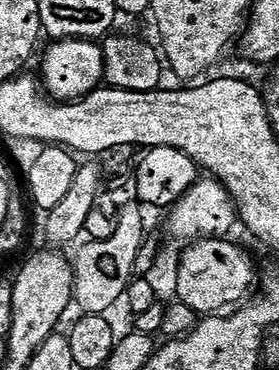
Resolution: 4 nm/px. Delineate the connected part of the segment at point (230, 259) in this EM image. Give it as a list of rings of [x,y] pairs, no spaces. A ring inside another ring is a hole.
[[[202,238],[186,247],[189,249],[177,264],[176,299],[180,303],[191,306],[198,314],[221,314],[240,305],[250,295],[253,264],[248,254],[231,241],[229,238]]]

